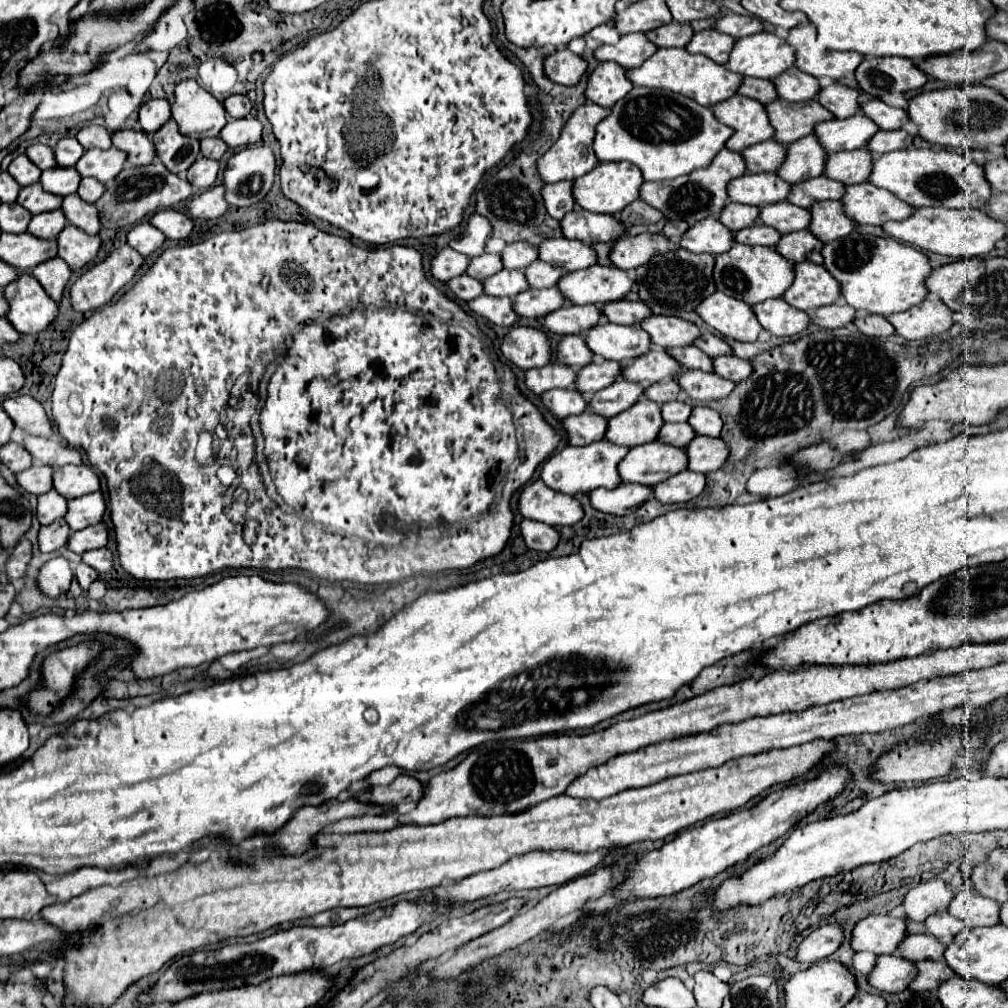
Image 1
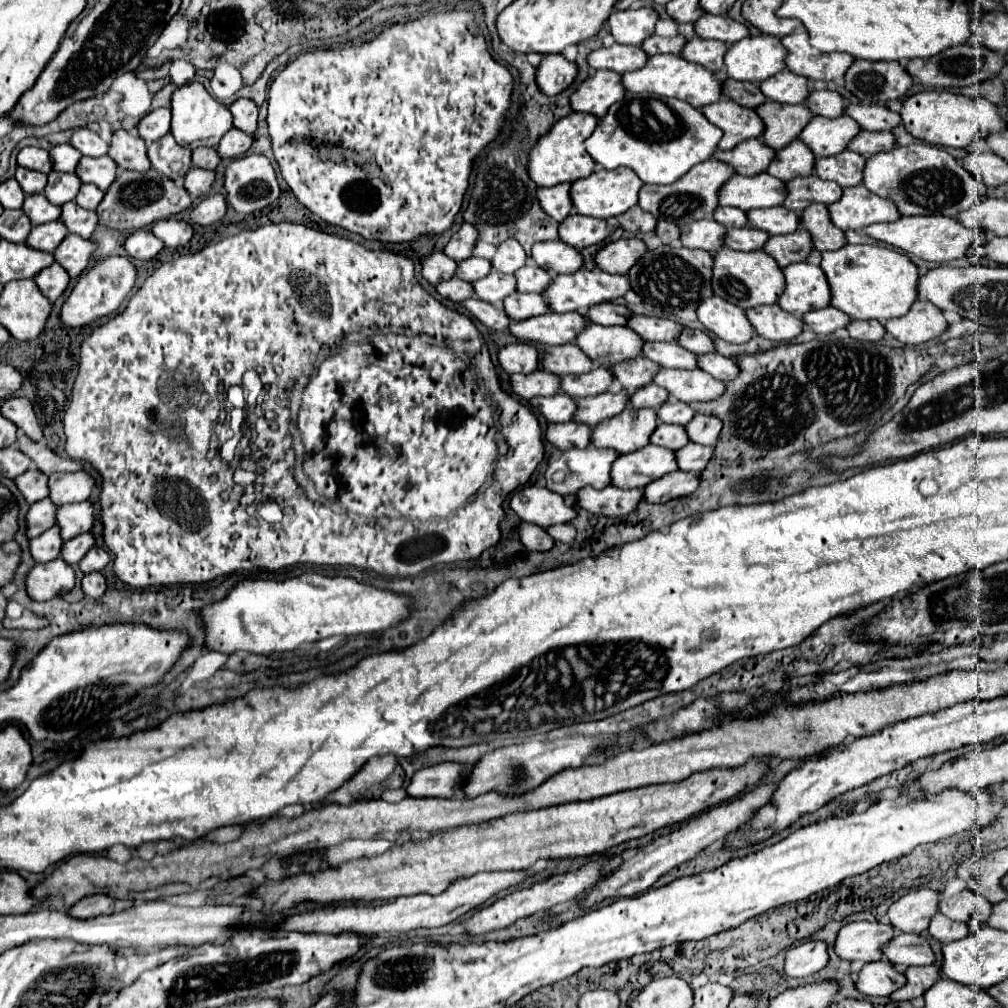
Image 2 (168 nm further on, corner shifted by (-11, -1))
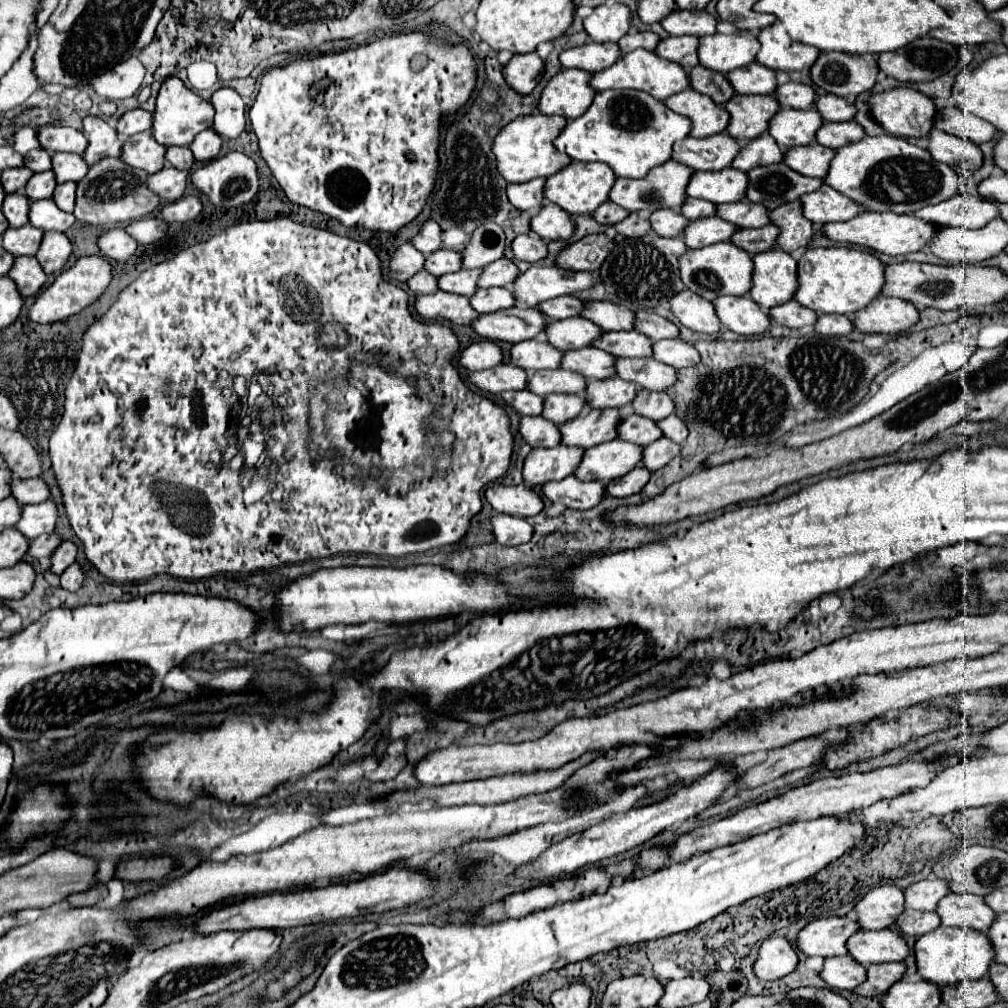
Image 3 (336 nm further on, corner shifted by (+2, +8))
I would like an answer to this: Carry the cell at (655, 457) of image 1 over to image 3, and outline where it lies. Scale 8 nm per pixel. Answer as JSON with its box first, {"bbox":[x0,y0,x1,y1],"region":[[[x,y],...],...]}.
{"bbox":[573,439,643,481],"region":[[[619,439],[595,445],[591,449],[585,449],[581,463],[573,475],[581,481],[613,481],[615,477],[623,477],[623,473],[629,473],[639,465],[641,451],[643,447]]]}

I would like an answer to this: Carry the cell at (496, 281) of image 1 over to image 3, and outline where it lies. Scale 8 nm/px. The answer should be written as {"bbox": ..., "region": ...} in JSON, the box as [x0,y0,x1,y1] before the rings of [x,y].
{"bbox":[437,269,479,297],"region":[[[461,269],[461,271],[447,273],[447,275],[439,277],[437,279],[437,287],[441,291],[447,291],[447,293],[471,297],[471,293],[477,291],[477,285],[475,285],[477,279],[479,279],[479,269],[469,269],[469,271]]]}

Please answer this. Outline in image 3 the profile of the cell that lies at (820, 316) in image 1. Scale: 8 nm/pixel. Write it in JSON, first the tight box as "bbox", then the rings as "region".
{"bbox":[769,301,817,329],"region":[[[787,301],[783,305],[771,307],[769,309],[769,319],[789,327],[789,329],[799,329],[799,327],[811,327],[817,321],[817,315],[811,313],[811,309],[799,307],[797,301]]]}

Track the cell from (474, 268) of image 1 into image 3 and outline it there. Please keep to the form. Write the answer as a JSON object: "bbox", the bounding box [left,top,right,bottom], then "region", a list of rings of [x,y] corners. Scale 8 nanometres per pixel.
{"bbox":[423,249,461,277],"region":[[[439,249],[431,255],[425,257],[425,265],[423,269],[429,271],[431,275],[435,277],[441,277],[445,273],[453,273],[453,271],[459,271],[461,265],[459,265],[459,253],[457,251],[449,251],[449,249]]]}

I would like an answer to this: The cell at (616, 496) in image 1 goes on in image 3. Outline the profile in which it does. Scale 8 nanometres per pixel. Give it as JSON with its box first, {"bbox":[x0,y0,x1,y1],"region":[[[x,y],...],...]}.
{"bbox":[541,477,605,509],"region":[[[565,477],[563,481],[547,481],[541,491],[553,501],[569,509],[591,509],[603,499],[605,485],[599,481],[579,481],[577,477]]]}

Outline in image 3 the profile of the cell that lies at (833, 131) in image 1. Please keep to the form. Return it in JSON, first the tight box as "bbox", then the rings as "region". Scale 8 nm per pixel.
{"bbox":[767,109,823,149],"region":[[[779,109],[769,121],[767,133],[777,141],[781,149],[811,145],[823,119],[815,109]]]}

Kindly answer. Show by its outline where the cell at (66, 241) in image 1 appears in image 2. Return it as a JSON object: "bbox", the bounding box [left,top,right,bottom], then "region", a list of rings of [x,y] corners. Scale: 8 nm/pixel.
{"bbox":[54,234,96,278],"region":[[[68,234],[62,240],[62,244],[54,250],[54,258],[58,264],[62,264],[68,270],[72,278],[76,278],[86,270],[94,250],[96,244],[92,240],[84,240],[78,234]]]}

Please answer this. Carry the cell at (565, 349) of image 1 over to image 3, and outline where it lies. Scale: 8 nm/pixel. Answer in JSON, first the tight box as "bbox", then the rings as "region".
{"bbox":[509,339,563,371],"region":[[[537,339],[519,341],[509,351],[509,363],[525,371],[557,369],[559,357],[563,357],[563,353],[559,353],[557,349],[551,349],[547,341],[537,341]]]}

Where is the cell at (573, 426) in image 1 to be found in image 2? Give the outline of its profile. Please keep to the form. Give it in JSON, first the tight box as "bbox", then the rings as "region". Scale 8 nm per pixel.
{"bbox":[546,422,592,450],"region":[[[566,422],[566,424],[550,424],[546,438],[558,446],[560,450],[570,448],[588,448],[592,440],[592,428],[582,422]]]}

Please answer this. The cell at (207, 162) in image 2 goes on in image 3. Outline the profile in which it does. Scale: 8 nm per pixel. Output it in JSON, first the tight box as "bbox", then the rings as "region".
{"bbox":[165,147,193,171],"region":[[[169,147],[165,153],[165,159],[175,169],[189,171],[193,167],[193,153],[189,147]]]}

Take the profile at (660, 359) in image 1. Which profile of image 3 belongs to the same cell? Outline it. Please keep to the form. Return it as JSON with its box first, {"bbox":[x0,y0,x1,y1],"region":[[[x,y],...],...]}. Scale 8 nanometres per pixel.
{"bbox":[561,347,615,379],"region":[[[583,347],[583,349],[571,349],[563,353],[561,369],[581,373],[585,379],[607,379],[615,373],[611,369],[613,357],[609,353],[603,353],[595,347]]]}

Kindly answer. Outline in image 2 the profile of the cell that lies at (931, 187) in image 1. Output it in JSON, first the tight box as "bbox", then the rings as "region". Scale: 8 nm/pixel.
{"bbox":[862,144,986,216],"region":[[[930,144],[898,146],[888,154],[870,156],[864,168],[862,184],[874,194],[896,202],[902,216],[958,216],[986,196],[986,186],[972,172],[960,166],[960,162],[956,162],[956,158],[946,150]]]}

